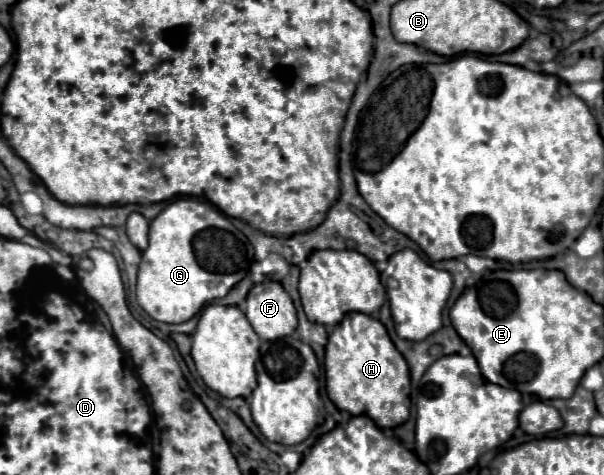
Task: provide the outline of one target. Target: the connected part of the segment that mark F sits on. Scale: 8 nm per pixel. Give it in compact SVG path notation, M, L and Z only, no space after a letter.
M267 280L255 284L245 298L245 314L263 340L291 336L297 328L297 310L283 284Z

